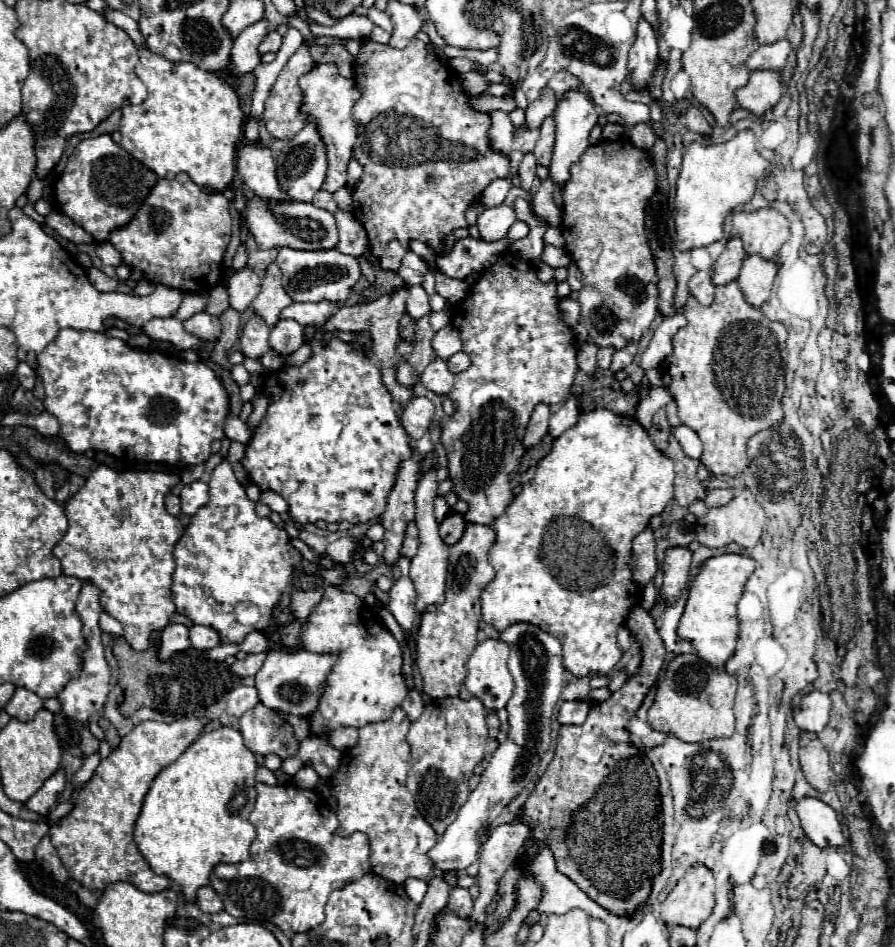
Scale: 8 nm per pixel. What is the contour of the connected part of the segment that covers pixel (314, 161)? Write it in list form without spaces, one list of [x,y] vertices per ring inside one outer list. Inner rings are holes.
[[[306,122],[306,126],[292,140],[286,142],[276,164],[278,164],[276,170],[278,180],[286,190],[286,194],[298,202],[310,202],[312,196],[320,190],[326,176],[326,144],[318,132],[316,122]]]

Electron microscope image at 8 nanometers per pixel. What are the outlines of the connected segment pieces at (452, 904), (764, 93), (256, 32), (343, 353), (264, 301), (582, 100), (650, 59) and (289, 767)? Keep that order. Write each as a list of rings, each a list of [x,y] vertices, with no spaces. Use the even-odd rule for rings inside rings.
[[[454,886],[450,890],[450,898],[448,898],[448,910],[460,918],[468,918],[472,914],[472,906],[474,906],[474,900],[468,892],[468,888],[460,888],[460,886]]]
[[[756,70],[750,74],[746,86],[736,92],[736,104],[754,116],[762,116],[772,110],[782,94],[780,72]]]
[[[266,18],[250,24],[242,34],[236,38],[232,46],[232,62],[230,62],[230,74],[246,74],[252,72],[262,60],[258,54],[258,44],[268,34],[268,22]]]
[[[306,326],[304,330],[304,336],[306,340],[312,344],[312,352],[314,356],[304,362],[302,366],[294,368],[282,368],[280,372],[274,372],[274,374],[268,374],[266,376],[266,392],[274,398],[274,402],[268,406],[262,422],[256,426],[254,434],[252,434],[252,440],[246,444],[246,454],[242,458],[242,466],[248,470],[252,482],[258,484],[260,490],[274,490],[278,492],[288,504],[290,504],[290,516],[292,520],[296,522],[296,526],[304,526],[308,522],[316,522],[316,520],[326,520],[326,522],[342,522],[342,520],[348,520],[350,524],[362,524],[362,522],[372,522],[376,520],[384,508],[386,508],[386,498],[396,482],[396,476],[398,476],[398,468],[400,464],[412,456],[412,448],[410,448],[410,440],[408,440],[408,434],[406,430],[402,428],[400,420],[398,420],[398,414],[394,412],[394,406],[392,406],[392,396],[390,392],[386,390],[386,386],[382,384],[382,378],[380,378],[380,370],[376,368],[376,364],[366,358],[364,354],[356,352],[350,344],[334,338],[330,342],[324,342],[324,332],[316,332],[314,326]]]
[[[272,262],[262,280],[262,290],[254,298],[250,308],[272,328],[280,320],[280,312],[290,304],[292,304],[292,298],[282,288],[282,272],[276,266],[276,262]]]
[[[584,88],[580,92],[568,92],[556,106],[554,112],[554,120],[556,120],[556,146],[554,146],[554,154],[552,154],[552,164],[550,164],[550,178],[552,182],[562,188],[568,180],[570,180],[570,166],[574,162],[578,162],[578,158],[584,154],[586,146],[588,146],[588,134],[594,128],[594,124],[598,122],[598,114],[594,110],[594,104],[590,102],[588,94],[584,92]]]
[[[640,20],[636,42],[628,54],[628,70],[630,70],[630,82],[634,90],[644,90],[650,86],[652,74],[658,64],[656,60],[658,60],[656,32],[646,20]]]
[[[308,736],[300,742],[298,754],[294,754],[294,758],[286,758],[282,762],[282,770],[292,776],[302,766],[312,766],[322,778],[330,778],[338,770],[340,758],[342,758],[342,752],[332,748],[324,738]]]

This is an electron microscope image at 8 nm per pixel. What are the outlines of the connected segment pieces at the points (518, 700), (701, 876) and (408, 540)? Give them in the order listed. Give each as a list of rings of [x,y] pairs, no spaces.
[[[524,622],[508,626],[500,634],[500,640],[510,646],[508,670],[514,678],[514,694],[506,704],[510,730],[506,742],[502,742],[492,754],[480,784],[470,792],[466,804],[458,810],[456,820],[446,828],[442,838],[430,850],[434,866],[442,872],[464,870],[478,858],[478,850],[488,836],[490,824],[496,820],[502,808],[510,800],[514,800],[526,788],[526,784],[534,780],[538,762],[550,746],[552,714],[564,688],[562,644],[538,626]]]
[[[694,864],[662,902],[662,920],[666,926],[688,926],[696,930],[710,916],[712,908],[714,876],[706,866]]]
[[[410,522],[408,528],[406,528],[406,536],[404,536],[404,544],[402,544],[400,554],[406,556],[406,558],[414,558],[414,554],[418,552],[418,546],[420,546],[420,540],[418,540],[418,528],[416,528],[414,522]]]

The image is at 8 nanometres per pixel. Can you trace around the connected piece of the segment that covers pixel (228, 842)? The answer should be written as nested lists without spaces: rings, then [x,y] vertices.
[[[228,726],[200,734],[200,738],[190,744],[186,752],[174,764],[164,768],[152,782],[144,798],[142,812],[134,824],[134,842],[156,874],[164,874],[180,884],[186,902],[194,902],[198,888],[210,884],[214,866],[238,864],[248,858],[248,848],[256,838],[256,830],[248,822],[248,816],[256,802],[254,784],[256,758],[244,746],[242,734]]]

